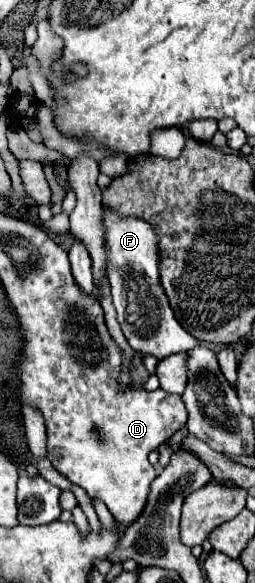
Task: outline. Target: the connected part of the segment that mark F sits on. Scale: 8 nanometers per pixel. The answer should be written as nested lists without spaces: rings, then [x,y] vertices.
[[[103,210],[107,248],[109,248],[109,282],[113,304],[117,310],[117,320],[129,342],[129,346],[141,354],[155,356],[157,360],[167,358],[173,352],[193,350],[199,340],[189,336],[175,320],[169,300],[159,284],[159,256],[157,256],[157,236],[151,224],[141,218],[121,218],[115,212]]]

